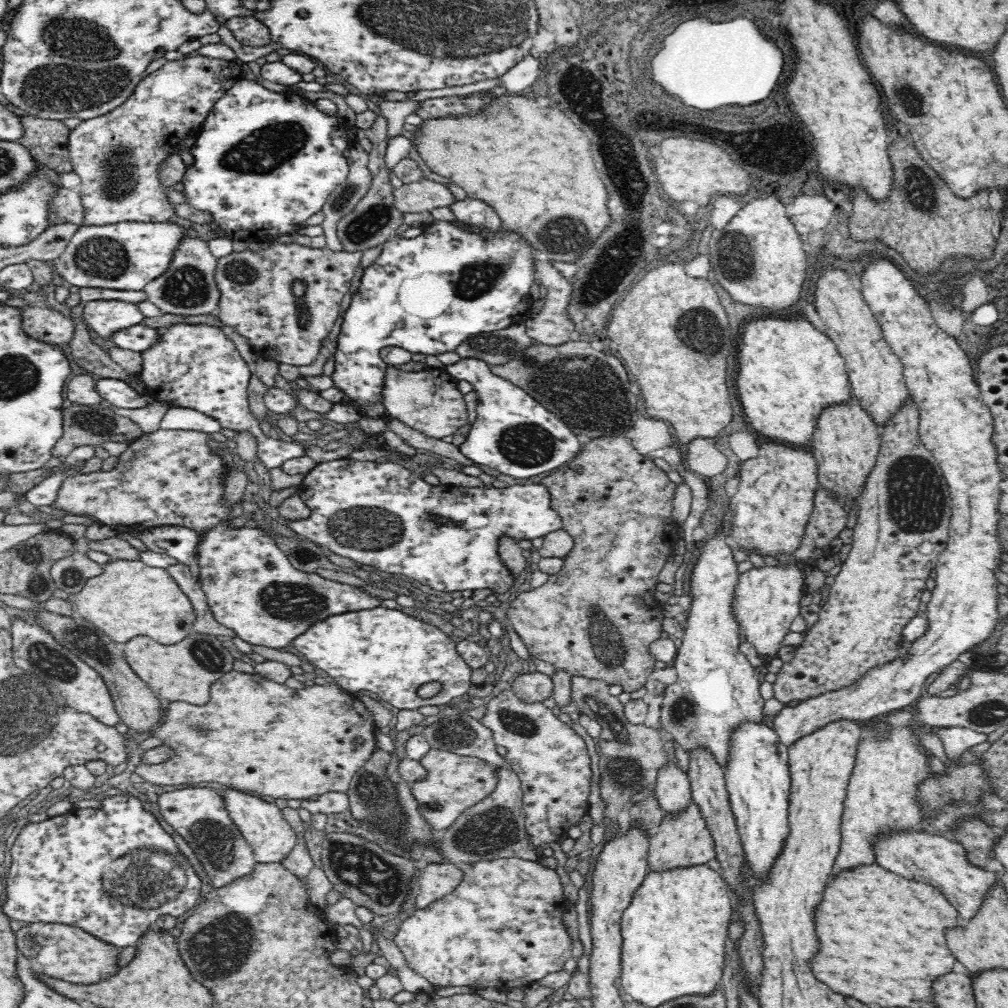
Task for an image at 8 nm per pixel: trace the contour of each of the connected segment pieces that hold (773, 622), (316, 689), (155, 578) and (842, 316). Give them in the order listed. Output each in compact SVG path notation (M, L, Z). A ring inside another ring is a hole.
M790 564L778 566L752 567L743 572L736 582L736 592L732 600L733 613L741 627L746 641L753 645L758 655L767 664L778 656L784 636L790 634L790 626L799 615L800 600L806 593L802 569Z
M257 671L254 674L243 674L242 672L228 672L216 680L211 686L210 700L203 705L193 705L184 701L169 702L168 708L163 719L159 722L158 727L153 728L150 736L162 740L162 745L174 749L174 756L172 759L154 765L138 765L135 768L136 774L144 778L146 783L160 784L160 786L174 786L174 784L196 784L196 782L218 782L224 786L231 786L236 790L244 790L246 792L256 792L256 794L263 794L266 796L273 796L274 798L284 798L289 800L295 798L298 800L309 799L314 794L324 794L325 792L343 792L346 793L349 789L352 777L362 768L372 754L377 750L376 739L374 733L376 730L374 723L374 716L366 709L364 703L357 700L352 694L345 694L341 686L338 684L328 684L327 686L310 686L300 691L294 691L288 688L286 684L276 683L272 680L267 680L266 677ZM356 738L362 738L362 744L354 743Z
M112 559L102 568L102 574L89 578L78 594L67 599L76 604L76 615L100 628L114 643L124 644L136 636L148 636L170 646L194 632L194 608L165 568L126 559Z
M825 266L820 270L814 286L817 288L814 290L814 309L826 326L826 334L834 341L845 360L852 396L882 429L910 399L903 364L885 341L882 329L864 301L858 284L846 271Z

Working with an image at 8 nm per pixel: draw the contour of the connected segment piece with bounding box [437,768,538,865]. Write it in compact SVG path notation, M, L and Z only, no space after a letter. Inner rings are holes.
M496 768L494 773L496 773L497 782L492 794L488 794L484 800L467 808L452 823L452 826L437 834L439 837L437 848L450 864L468 864L508 857L537 861L538 854L530 845L530 839L526 832L520 777L511 769L506 768Z

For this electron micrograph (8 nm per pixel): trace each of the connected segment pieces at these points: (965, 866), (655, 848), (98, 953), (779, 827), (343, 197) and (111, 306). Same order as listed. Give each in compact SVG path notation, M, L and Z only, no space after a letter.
M906 829L884 833L873 842L873 853L875 862L882 868L938 888L954 905L959 916L968 920L979 911L992 883L1000 882L1000 872L994 873L972 865L962 844L931 832Z
M692 800L682 812L664 815L658 832L649 838L648 871L670 871L676 867L704 864L716 857L714 839L708 830L700 807Z
M30 924L17 931L15 942L17 948L30 959L37 974L44 974L72 984L96 984L120 970L117 963L120 948L92 936L81 928L67 924Z
M744 721L731 734L729 740L730 758L725 768L725 785L729 792L729 803L736 817L741 843L745 850L745 859L752 869L752 876L757 881L767 881L771 866L783 852L784 843L789 835L788 805L791 778L788 765L788 747L780 742L780 737L769 722L754 723Z
M353 144L349 148L350 158L352 159L352 164L350 164L350 174L348 178L336 187L330 196L328 196L328 201L324 204L322 212L326 215L324 221L321 223L321 226L324 230L324 236L326 237L328 249L338 252L343 250L340 239L337 237L336 232L336 223L342 221L354 208L365 198L368 188L372 185L372 174L367 168L369 162L369 154L367 154L363 148L356 144Z
M92 300L83 306L83 319L90 331L104 340L115 332L142 322L144 316L138 305L122 300Z

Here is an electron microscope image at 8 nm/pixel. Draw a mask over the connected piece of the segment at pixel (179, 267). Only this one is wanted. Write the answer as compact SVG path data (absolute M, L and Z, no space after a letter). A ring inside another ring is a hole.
M190 235L184 238L173 252L168 272L152 280L143 290L148 296L147 300L166 314L180 314L180 316L215 314L221 297L216 285L216 268L217 258L209 249L208 242Z

